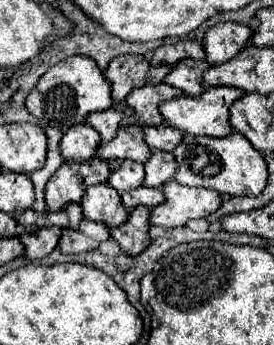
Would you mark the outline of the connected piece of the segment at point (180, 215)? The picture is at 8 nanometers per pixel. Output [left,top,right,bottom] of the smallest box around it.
[151,180,221,228]

